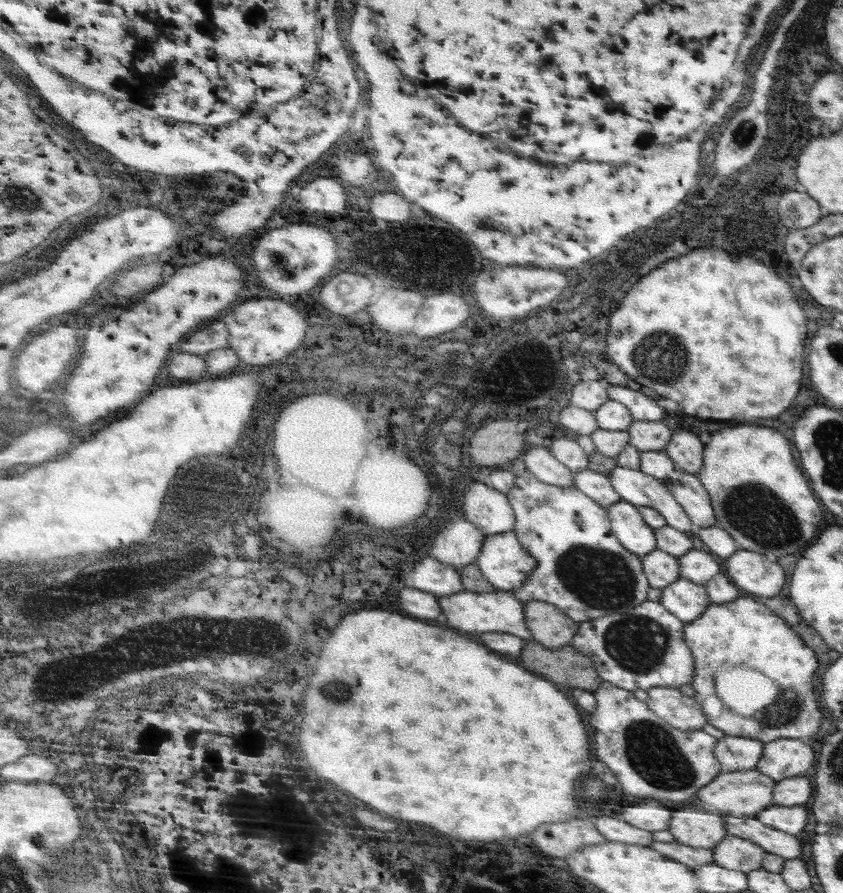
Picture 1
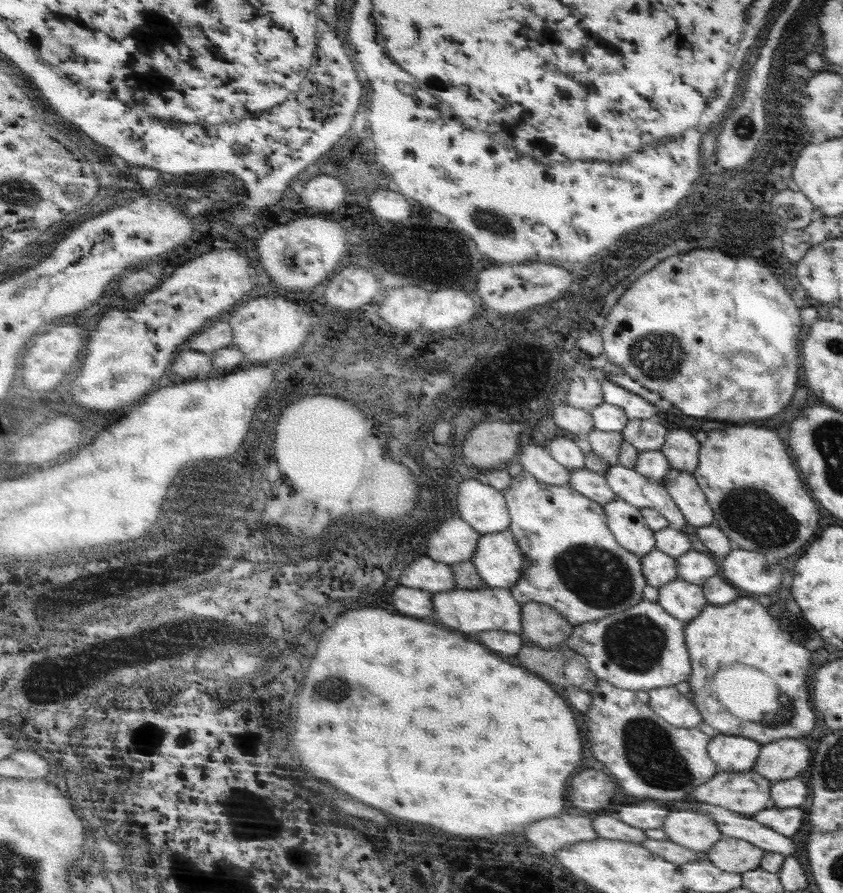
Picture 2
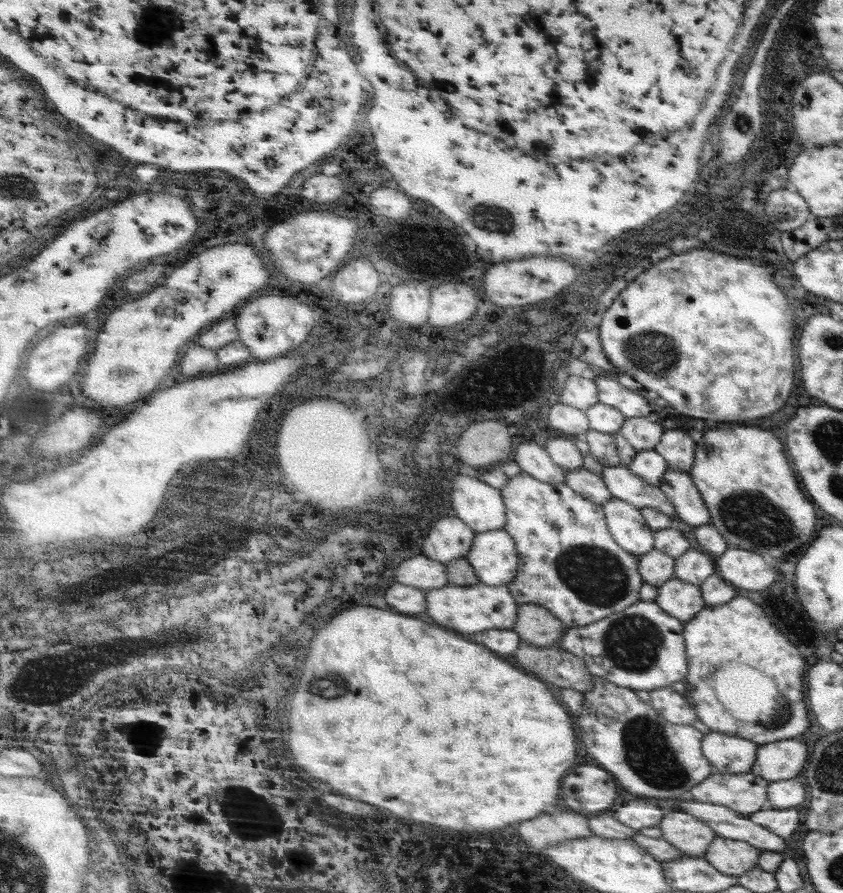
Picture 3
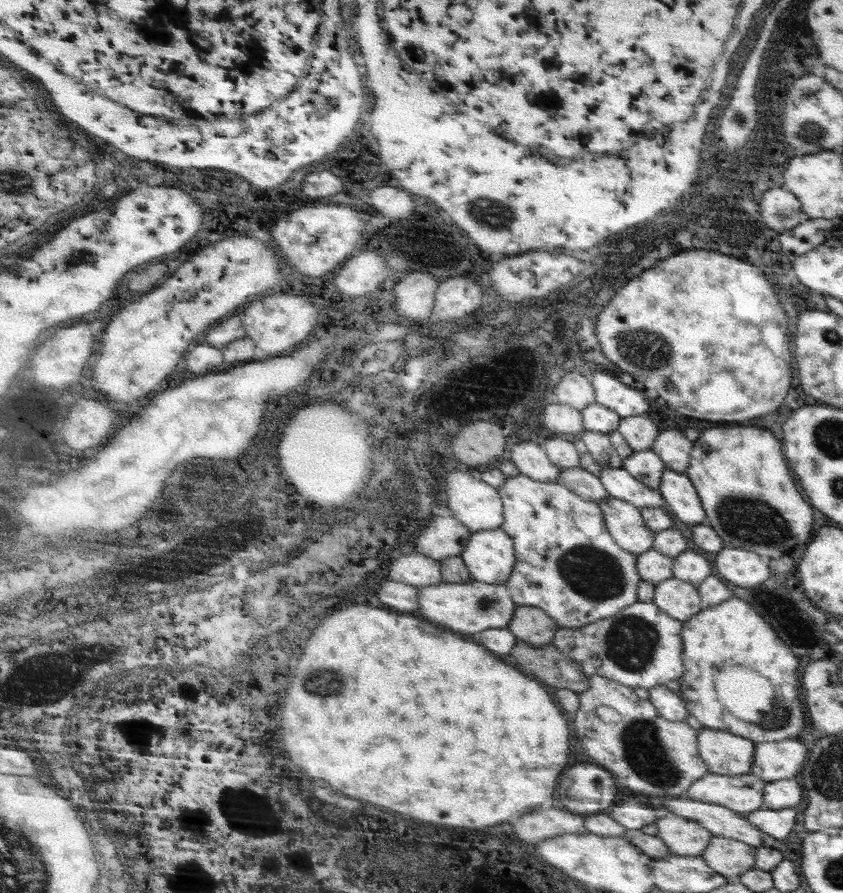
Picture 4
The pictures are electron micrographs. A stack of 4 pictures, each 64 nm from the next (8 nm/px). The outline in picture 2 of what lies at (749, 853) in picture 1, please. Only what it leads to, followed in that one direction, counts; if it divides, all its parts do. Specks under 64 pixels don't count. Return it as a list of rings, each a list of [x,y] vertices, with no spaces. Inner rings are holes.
[[[721,836],[721,840],[717,840],[717,844],[713,844],[713,848],[707,850],[705,858],[723,872],[743,874],[759,868],[763,854],[765,854],[763,850],[747,844],[745,840]]]

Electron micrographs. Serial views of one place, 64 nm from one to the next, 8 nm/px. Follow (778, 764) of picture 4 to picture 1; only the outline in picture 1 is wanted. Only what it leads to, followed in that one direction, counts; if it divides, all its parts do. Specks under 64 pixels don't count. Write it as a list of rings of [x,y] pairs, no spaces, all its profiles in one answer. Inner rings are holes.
[[[773,740],[769,744],[763,744],[763,754],[761,760],[757,762],[755,770],[759,770],[763,776],[769,776],[773,782],[779,780],[789,780],[789,778],[797,778],[799,774],[805,776],[807,770],[813,770],[813,750],[811,746],[807,746],[801,740]]]

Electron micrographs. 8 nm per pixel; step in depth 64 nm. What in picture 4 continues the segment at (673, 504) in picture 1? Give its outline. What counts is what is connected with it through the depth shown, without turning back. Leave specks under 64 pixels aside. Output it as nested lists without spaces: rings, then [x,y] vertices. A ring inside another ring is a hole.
[[[601,468],[597,478],[601,480],[603,488],[607,490],[607,494],[611,498],[625,500],[627,504],[633,504],[639,510],[655,506],[655,508],[663,508],[665,512],[669,512],[659,490],[653,490],[653,488],[641,484],[637,478],[633,478],[623,468]]]

